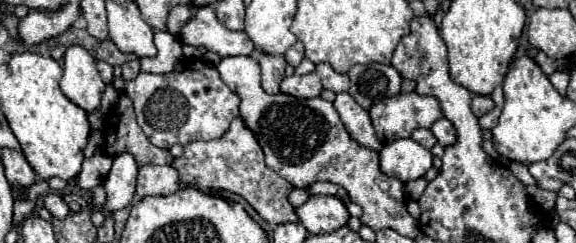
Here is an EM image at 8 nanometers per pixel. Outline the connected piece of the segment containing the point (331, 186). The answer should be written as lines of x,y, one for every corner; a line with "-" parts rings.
313,183
313,185
305,187
305,191
307,191
307,193
313,193
313,195
317,195
317,193
337,195
343,203
349,203
349,201
351,201
349,195
347,195
347,191
345,191
341,185
335,185
335,183

